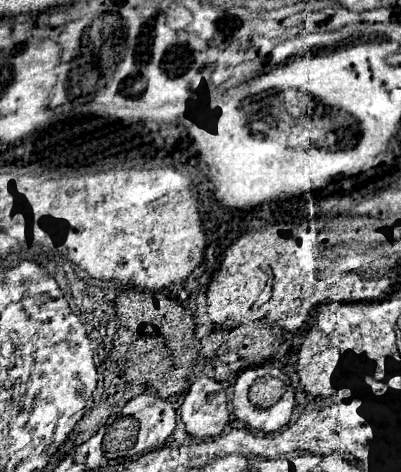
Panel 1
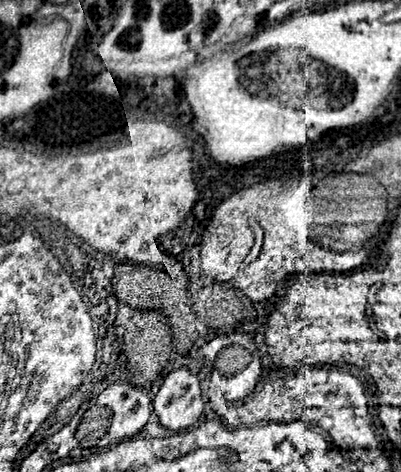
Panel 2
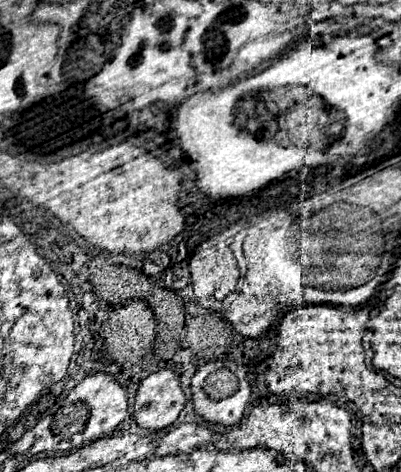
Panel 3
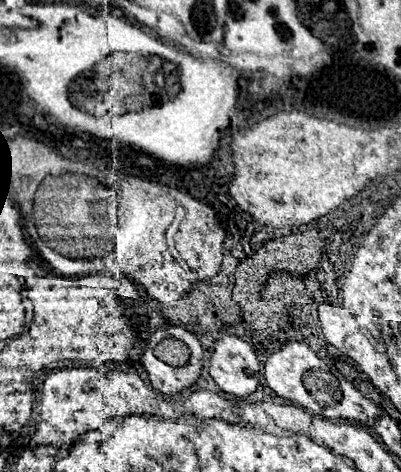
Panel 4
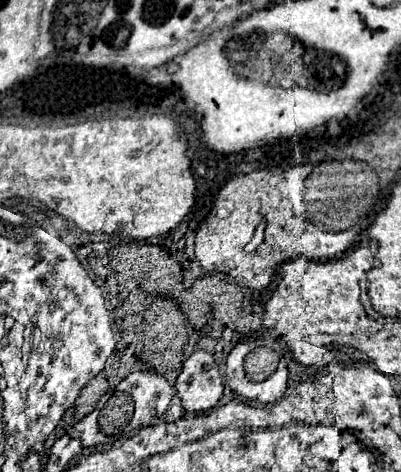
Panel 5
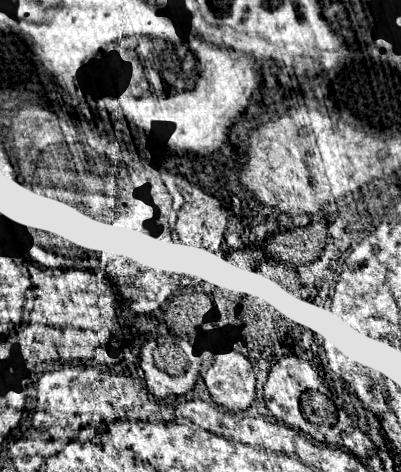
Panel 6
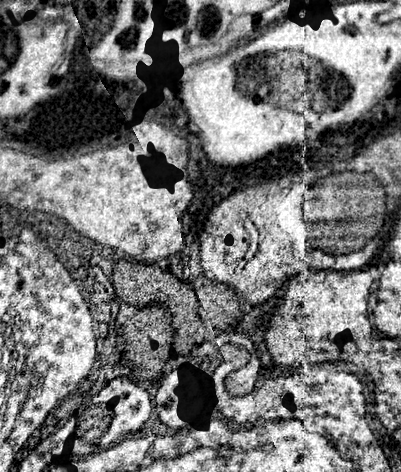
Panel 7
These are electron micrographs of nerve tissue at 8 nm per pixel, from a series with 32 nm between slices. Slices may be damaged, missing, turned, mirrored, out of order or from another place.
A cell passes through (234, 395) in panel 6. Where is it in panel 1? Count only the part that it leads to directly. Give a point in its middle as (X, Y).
(205, 412)

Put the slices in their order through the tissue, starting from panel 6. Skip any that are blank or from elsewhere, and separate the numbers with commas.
6, 3, 4, 7, 2, 1, 5

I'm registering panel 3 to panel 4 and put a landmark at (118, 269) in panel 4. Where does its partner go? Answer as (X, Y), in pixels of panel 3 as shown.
(298, 300)

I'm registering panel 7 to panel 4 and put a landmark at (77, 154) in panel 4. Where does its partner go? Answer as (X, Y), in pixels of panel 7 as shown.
(339, 150)

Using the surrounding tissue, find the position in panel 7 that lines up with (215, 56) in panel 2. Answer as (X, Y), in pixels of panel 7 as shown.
(213, 56)

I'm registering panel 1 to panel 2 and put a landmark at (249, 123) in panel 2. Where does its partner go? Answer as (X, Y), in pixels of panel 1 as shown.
(253, 167)

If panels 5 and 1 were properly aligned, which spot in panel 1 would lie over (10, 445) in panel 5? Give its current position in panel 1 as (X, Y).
(14, 466)

